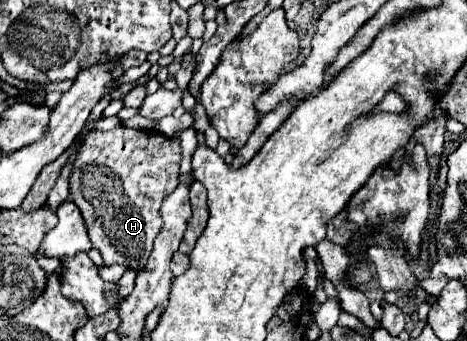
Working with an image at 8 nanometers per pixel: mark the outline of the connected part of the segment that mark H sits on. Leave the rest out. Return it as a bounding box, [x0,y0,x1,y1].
[71,126,181,270]

